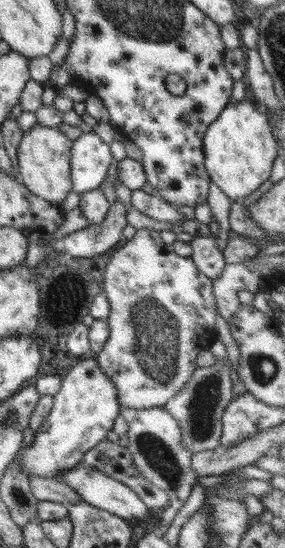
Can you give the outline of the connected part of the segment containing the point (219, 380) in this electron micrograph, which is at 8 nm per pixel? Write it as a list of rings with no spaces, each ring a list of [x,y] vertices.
[[[217,360],[209,368],[197,366],[190,380],[161,408],[165,408],[178,421],[182,431],[181,445],[183,445],[183,449],[194,454],[209,450],[214,451],[217,447],[220,447],[222,415],[232,399],[233,381],[231,380],[231,373],[226,365]]]

